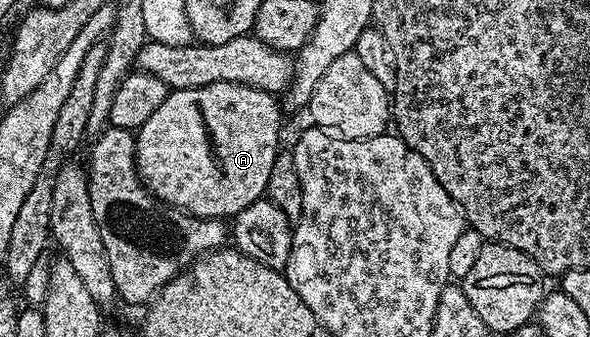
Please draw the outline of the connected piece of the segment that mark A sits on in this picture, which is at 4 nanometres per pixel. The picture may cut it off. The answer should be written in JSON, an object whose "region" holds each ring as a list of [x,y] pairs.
{"region":[[[236,82],[167,91],[164,103],[136,132],[139,178],[157,200],[190,216],[202,216],[205,220],[237,216],[240,210],[266,195],[268,174],[272,174],[272,162],[278,157],[278,135],[282,132],[282,112],[274,100],[277,99],[271,93]]]}

